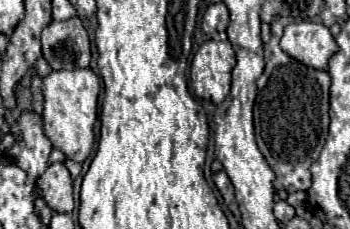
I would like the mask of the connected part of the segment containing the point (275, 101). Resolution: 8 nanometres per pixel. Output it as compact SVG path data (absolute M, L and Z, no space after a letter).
M277 18L271 24L271 40L265 44L265 72L257 80L257 100L253 108L255 116L255 138L261 154L265 156L269 168L275 172L275 190L307 190L311 186L311 172L309 166L319 158L321 148L327 140L329 132L329 86L331 78L325 70L315 70L309 66L303 66L301 62L293 60L279 48L279 38L283 34L283 28L287 24L286 18Z

